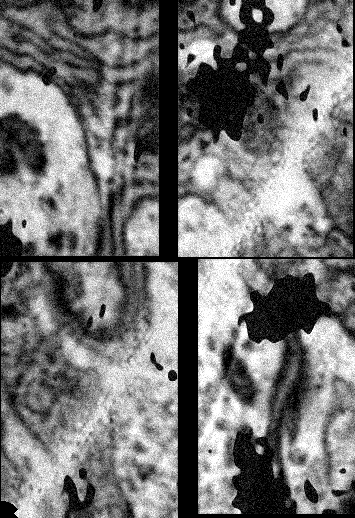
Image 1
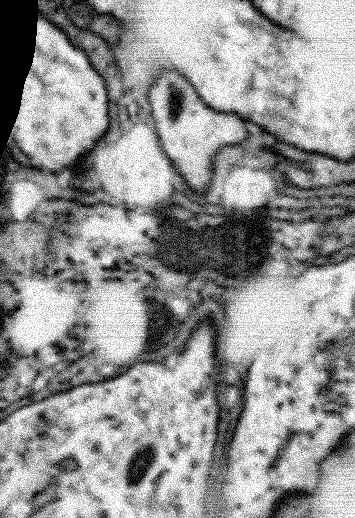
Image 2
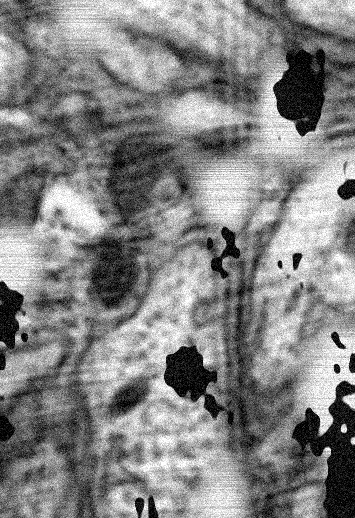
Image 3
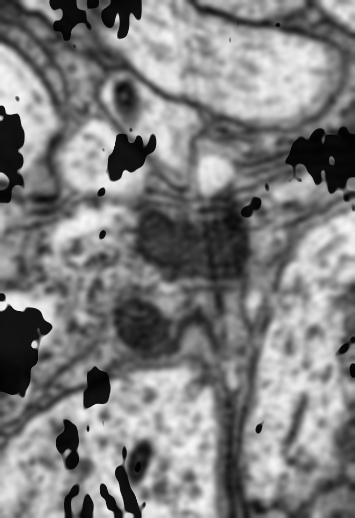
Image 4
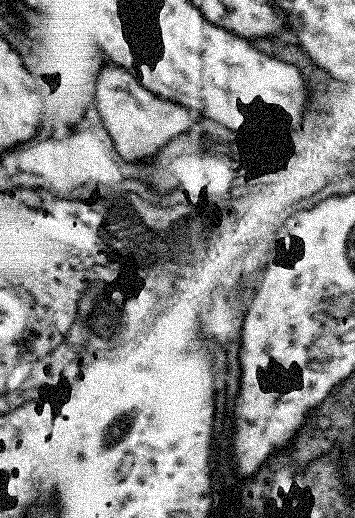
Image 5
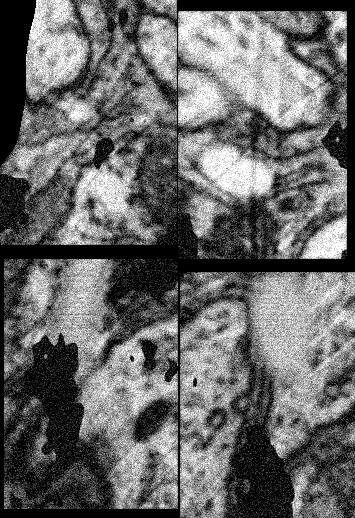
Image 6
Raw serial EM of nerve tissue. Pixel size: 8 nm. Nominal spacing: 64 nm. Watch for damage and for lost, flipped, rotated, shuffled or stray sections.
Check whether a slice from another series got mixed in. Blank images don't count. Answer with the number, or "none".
none

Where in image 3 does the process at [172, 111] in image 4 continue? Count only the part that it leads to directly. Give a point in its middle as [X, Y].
[147, 66]

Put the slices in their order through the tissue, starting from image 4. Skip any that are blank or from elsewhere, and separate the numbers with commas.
4, 2, 5, 6, 3, 1

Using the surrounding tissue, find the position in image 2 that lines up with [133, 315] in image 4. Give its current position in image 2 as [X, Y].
[150, 315]

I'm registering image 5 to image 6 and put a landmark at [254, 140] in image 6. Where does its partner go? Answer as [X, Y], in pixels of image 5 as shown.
[212, 136]

